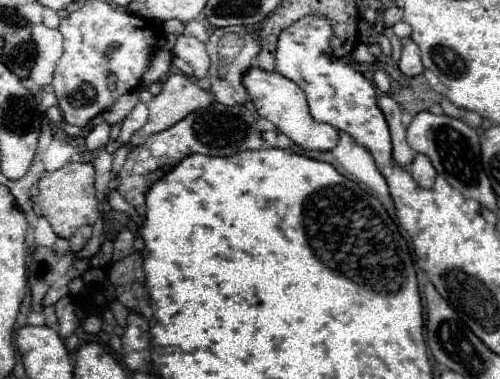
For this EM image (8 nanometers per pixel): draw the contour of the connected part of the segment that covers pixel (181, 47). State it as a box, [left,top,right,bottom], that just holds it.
[174,36,210,78]

